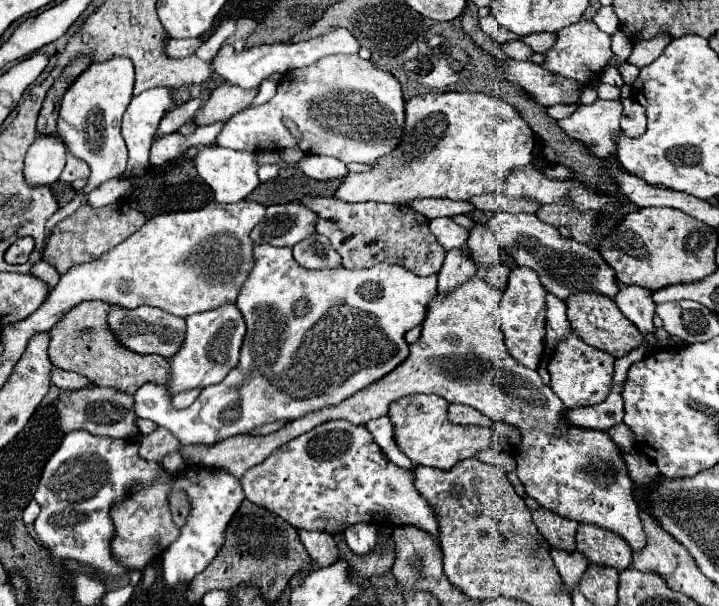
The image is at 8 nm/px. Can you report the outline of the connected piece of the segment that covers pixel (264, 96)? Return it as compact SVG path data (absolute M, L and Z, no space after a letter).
M272 79L264 81L264 83L260 85L260 93L254 97L252 105L262 105L262 103L270 101L270 99L276 95L276 89L278 89L278 83L276 83L276 81L272 81Z

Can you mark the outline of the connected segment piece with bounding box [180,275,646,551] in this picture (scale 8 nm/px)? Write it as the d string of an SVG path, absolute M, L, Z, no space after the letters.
M482 277L458 287L448 297L434 297L428 303L428 315L422 323L422 335L410 345L410 355L404 363L392 369L382 379L374 381L366 389L354 393L338 405L330 405L290 421L272 435L240 435L220 441L212 447L186 447L182 457L186 463L202 463L208 467L228 469L234 477L242 477L250 467L262 463L272 451L288 441L312 431L314 427L344 419L354 425L366 425L388 413L388 405L400 397L416 393L434 393L446 397L448 403L464 403L492 421L510 423L522 429L520 447L512 449L518 463L516 473L524 485L528 497L540 507L560 513L562 517L578 523L596 523L624 537L632 551L640 551L646 545L646 533L640 521L638 503L632 497L634 481L628 477L626 465L620 457L620 449L608 437L606 431L584 431L564 421L564 403L542 383L540 375L532 369L524 369L508 353L498 319L498 305L502 291L490 287Z

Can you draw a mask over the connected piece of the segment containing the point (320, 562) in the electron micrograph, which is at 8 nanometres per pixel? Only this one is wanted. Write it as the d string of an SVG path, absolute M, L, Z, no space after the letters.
M298 531L300 535L300 541L304 543L308 555L310 555L310 567L302 569L300 573L296 573L292 579L290 579L290 587L296 589L304 577L312 571L318 571L318 569L324 569L332 563L336 563L342 553L334 541L334 537L330 533L322 533L322 531Z

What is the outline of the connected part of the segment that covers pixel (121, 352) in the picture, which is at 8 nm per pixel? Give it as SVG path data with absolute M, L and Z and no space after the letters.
M100 301L80 303L70 309L50 331L50 361L54 367L62 371L76 371L88 375L88 379L98 387L114 387L124 393L134 395L144 383L166 385L170 377L168 361L160 355L138 355L128 353L128 349L120 349L112 333L108 333L104 321L110 305Z

